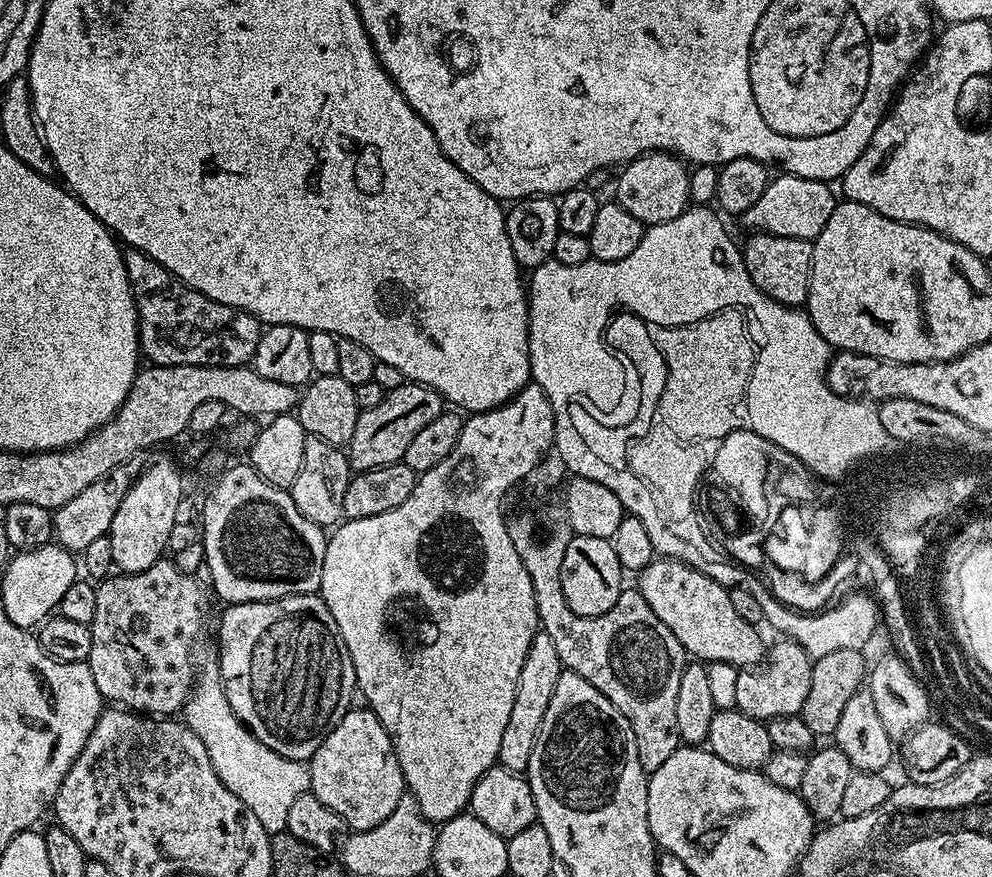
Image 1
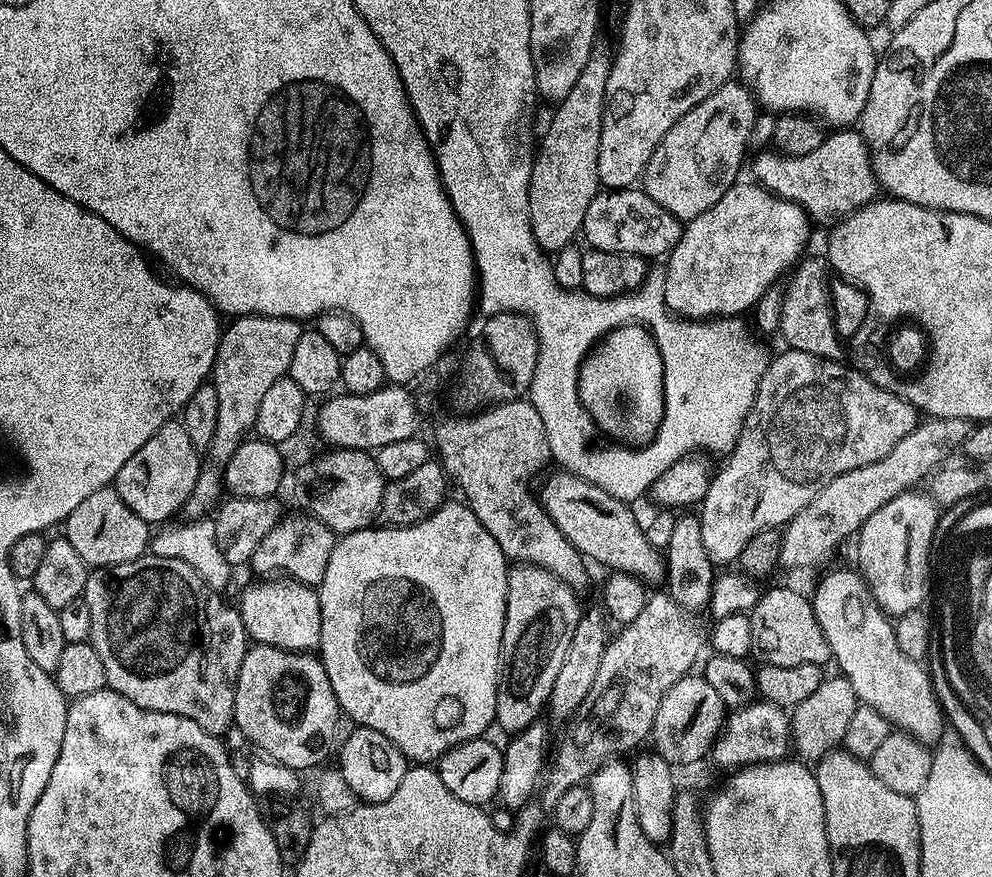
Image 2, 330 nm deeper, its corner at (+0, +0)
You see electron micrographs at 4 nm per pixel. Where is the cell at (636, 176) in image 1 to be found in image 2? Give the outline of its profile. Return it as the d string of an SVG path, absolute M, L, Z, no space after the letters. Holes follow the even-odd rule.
M740 82L723 84L698 106L694 106L658 142L644 167L642 191L678 221L698 218L722 196L737 179L748 128L756 124L758 105L751 92Z

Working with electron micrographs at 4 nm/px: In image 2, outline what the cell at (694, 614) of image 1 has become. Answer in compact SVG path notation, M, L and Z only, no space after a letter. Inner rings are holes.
M555 470L538 490L538 500L547 514L562 530L565 538L576 547L585 561L601 564L607 570L640 574L652 564L654 549L648 544L645 529L636 525L636 516L623 500L616 500L604 490L573 476L570 472Z

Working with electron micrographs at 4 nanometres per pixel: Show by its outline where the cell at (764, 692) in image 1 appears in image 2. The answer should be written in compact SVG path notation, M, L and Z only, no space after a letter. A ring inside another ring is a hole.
M772 588L761 591L756 604L750 609L752 642L760 651L760 660L774 666L802 666L803 664L827 665L830 660L828 643L820 623L812 610L811 599L792 588Z

